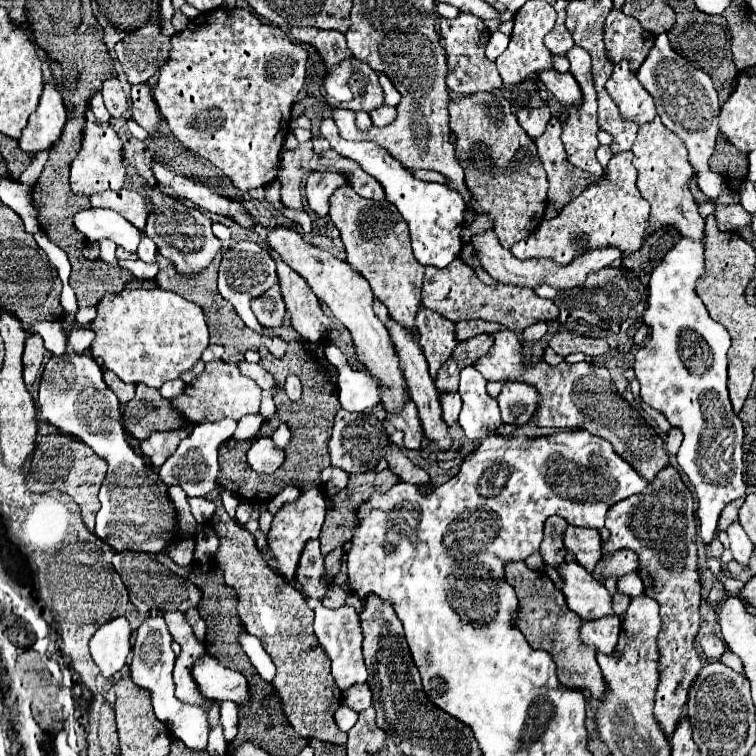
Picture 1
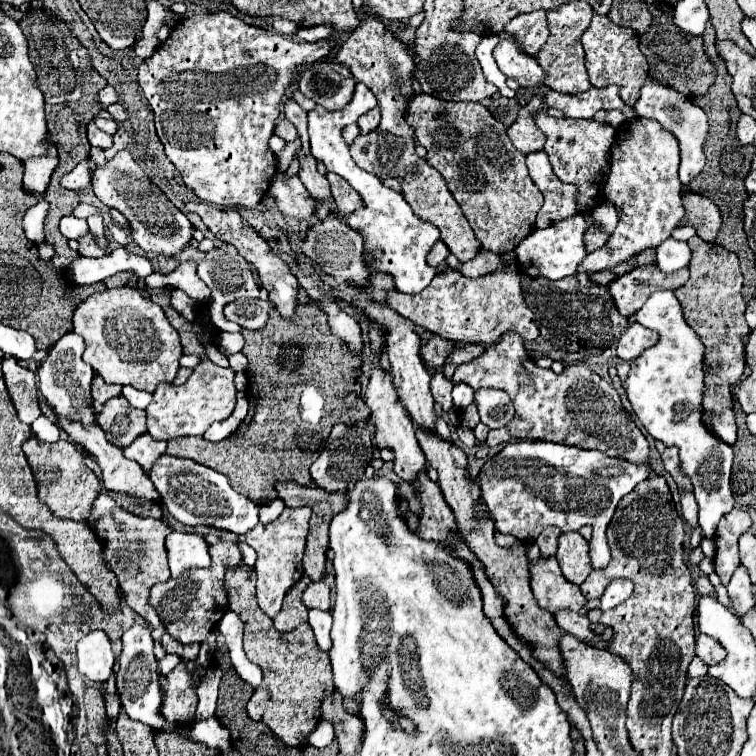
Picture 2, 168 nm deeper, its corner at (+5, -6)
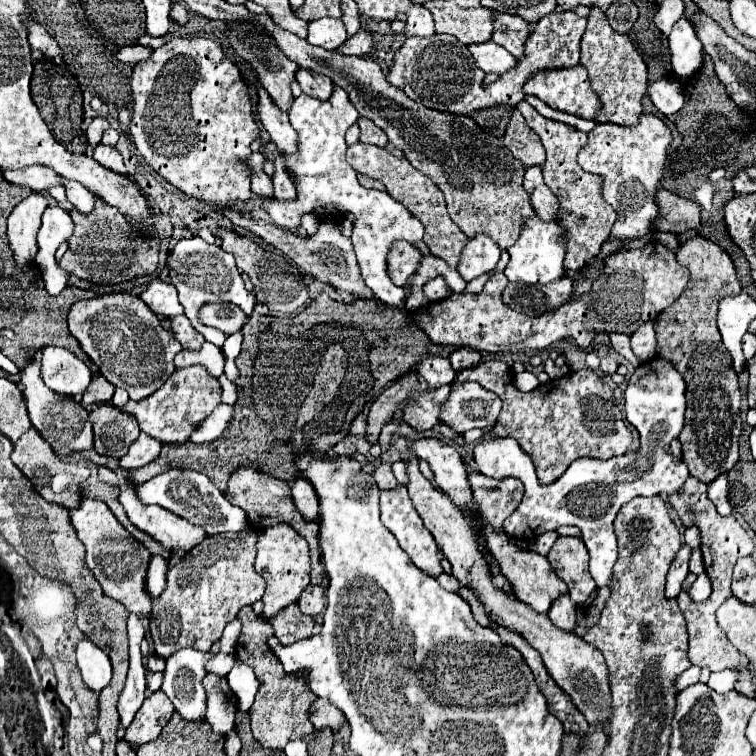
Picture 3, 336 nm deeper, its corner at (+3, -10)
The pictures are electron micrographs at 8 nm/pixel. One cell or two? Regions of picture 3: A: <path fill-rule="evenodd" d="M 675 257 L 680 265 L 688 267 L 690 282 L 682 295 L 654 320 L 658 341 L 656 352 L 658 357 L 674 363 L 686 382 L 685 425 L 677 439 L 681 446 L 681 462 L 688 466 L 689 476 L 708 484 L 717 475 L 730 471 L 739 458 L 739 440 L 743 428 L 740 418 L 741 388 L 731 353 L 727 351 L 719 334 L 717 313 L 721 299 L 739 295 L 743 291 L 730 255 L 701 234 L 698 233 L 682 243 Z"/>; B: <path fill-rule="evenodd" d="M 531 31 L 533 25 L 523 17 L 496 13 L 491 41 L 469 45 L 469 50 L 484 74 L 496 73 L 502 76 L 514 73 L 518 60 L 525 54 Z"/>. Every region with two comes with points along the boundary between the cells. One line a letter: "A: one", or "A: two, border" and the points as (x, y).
A: one
B: two, border (491, 40), (503, 46), (518, 59)

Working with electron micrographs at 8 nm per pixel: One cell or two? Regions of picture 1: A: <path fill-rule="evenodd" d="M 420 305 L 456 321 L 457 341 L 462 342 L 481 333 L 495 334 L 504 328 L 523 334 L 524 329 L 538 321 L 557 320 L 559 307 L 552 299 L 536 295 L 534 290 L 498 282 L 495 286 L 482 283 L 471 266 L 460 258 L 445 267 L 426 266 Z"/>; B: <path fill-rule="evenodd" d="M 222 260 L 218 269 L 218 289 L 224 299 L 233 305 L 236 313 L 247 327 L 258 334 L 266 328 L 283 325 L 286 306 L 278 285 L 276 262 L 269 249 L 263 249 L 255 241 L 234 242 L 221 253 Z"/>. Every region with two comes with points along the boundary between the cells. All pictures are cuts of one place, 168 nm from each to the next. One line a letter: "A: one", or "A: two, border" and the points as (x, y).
A: two, border (456, 322), (478, 318), (498, 322), (504, 327)
B: two, border (277, 286), (269, 288), (251, 302), (252, 313), (265, 328)

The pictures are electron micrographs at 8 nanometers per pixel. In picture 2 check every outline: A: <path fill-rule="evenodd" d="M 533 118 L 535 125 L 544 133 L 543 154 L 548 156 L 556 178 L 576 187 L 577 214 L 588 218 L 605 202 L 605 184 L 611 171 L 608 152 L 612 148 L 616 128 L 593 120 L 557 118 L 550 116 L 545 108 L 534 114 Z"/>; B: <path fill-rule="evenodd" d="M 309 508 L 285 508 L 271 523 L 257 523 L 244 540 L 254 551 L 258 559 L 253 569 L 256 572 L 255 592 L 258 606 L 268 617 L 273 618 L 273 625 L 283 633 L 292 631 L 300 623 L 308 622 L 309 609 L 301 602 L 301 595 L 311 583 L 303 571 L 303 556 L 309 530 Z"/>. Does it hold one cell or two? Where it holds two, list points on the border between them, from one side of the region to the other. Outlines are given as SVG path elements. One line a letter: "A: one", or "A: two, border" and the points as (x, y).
A: one
B: two, border (304, 573), (285, 593), (280, 609), (273, 618)

